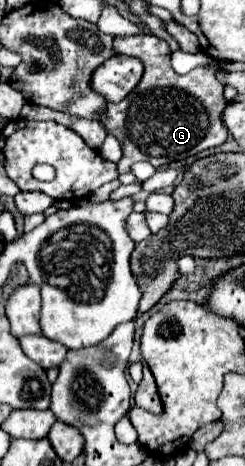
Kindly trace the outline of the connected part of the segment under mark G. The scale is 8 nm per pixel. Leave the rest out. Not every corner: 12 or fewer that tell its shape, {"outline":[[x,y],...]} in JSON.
{"outline":[[154,35],[114,36],[144,76],[100,118],[120,174],[224,144],[224,86]]}

